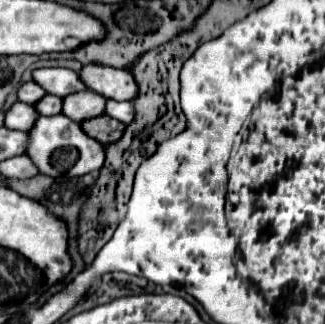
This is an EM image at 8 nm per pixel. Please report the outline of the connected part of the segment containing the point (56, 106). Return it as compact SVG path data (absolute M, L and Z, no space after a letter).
M47 94L45 100L41 100L41 104L35 104L35 108L37 108L37 112L41 116L55 116L55 114L59 114L63 110L63 100L59 96Z

